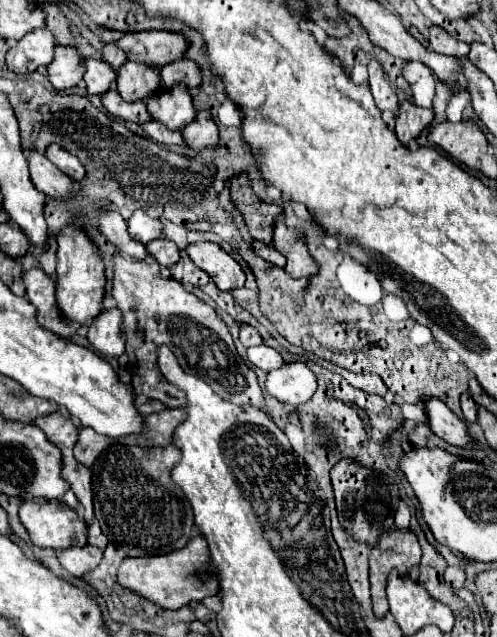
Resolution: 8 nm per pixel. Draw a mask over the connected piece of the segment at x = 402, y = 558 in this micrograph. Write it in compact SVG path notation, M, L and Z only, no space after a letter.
M392 529L380 535L376 547L370 551L370 589L376 617L384 617L388 613L386 601L388 571L398 569L400 573L408 573L418 563L420 545L414 531Z

